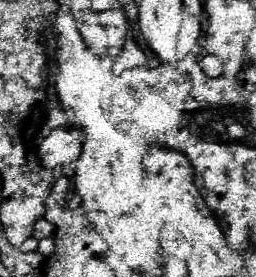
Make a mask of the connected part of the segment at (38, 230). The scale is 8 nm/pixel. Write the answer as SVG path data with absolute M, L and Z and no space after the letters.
M41 217L41 219L35 223L31 235L33 235L35 239L43 239L43 237L49 237L49 235L51 235L51 229L53 229L51 223L47 223L47 221Z

